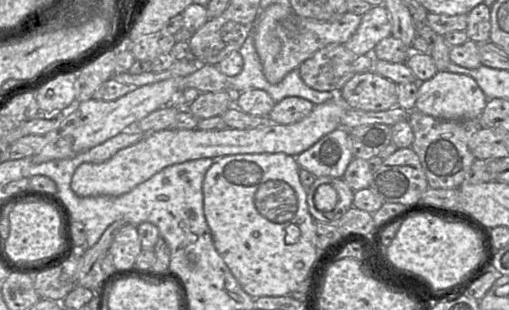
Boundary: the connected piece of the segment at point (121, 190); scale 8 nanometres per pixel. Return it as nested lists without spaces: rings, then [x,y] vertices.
[[[337,93],[337,97],[315,105],[309,115],[293,124],[268,124],[251,129],[226,128],[219,131],[169,128],[146,133],[138,143],[121,149],[106,162],[81,164],[73,174],[71,188],[80,197],[120,196],[147,181],[162,169],[186,161],[260,153],[286,153],[297,157],[322,137],[339,128],[346,108]]]

